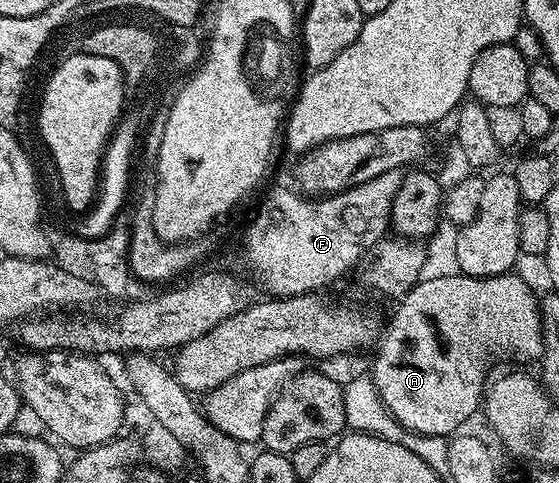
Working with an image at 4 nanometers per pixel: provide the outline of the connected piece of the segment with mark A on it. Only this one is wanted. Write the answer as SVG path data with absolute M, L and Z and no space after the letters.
M452 272L444 278L427 278L416 282L415 286L398 299L395 315L387 322L387 327L383 330L383 339L379 342L379 347L375 350L375 367L369 370L369 377L375 381L375 387L381 400L383 407L396 418L399 423L406 428L412 430L414 434L428 434L429 436L451 436L460 429L462 422L467 422L474 416L475 410L480 409L481 403L485 397L485 387L489 382L489 373L487 369L491 366L494 358L512 358L515 364L523 364L519 362L531 362L540 357L543 352L543 316L541 313L541 302L531 291L531 286L523 278L518 278L518 273L508 272L506 274L498 274L497 276L489 276L488 278L470 278L468 274Z

